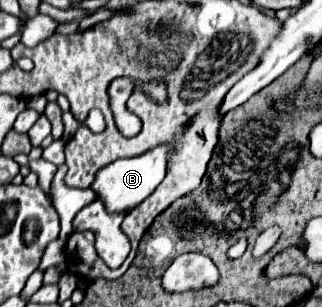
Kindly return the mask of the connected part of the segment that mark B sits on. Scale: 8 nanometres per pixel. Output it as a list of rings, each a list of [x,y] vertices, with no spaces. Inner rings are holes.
[[[158,145],[148,149],[146,153],[138,155],[138,157],[128,157],[128,159],[118,159],[110,165],[106,165],[102,171],[98,171],[92,189],[102,197],[102,201],[106,203],[108,211],[130,211],[136,205],[140,205],[148,195],[152,195],[152,191],[162,183],[164,175],[166,175],[166,167],[168,167],[168,159],[170,159],[170,149],[172,145]]]

